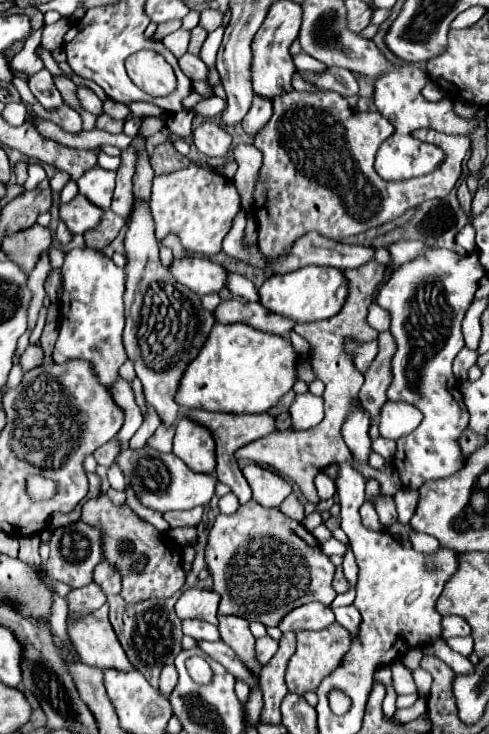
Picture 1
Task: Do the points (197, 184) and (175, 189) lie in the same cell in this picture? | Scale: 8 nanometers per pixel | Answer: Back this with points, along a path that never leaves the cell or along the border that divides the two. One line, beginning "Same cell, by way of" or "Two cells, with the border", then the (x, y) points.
Same cell, by way of (186, 185)

